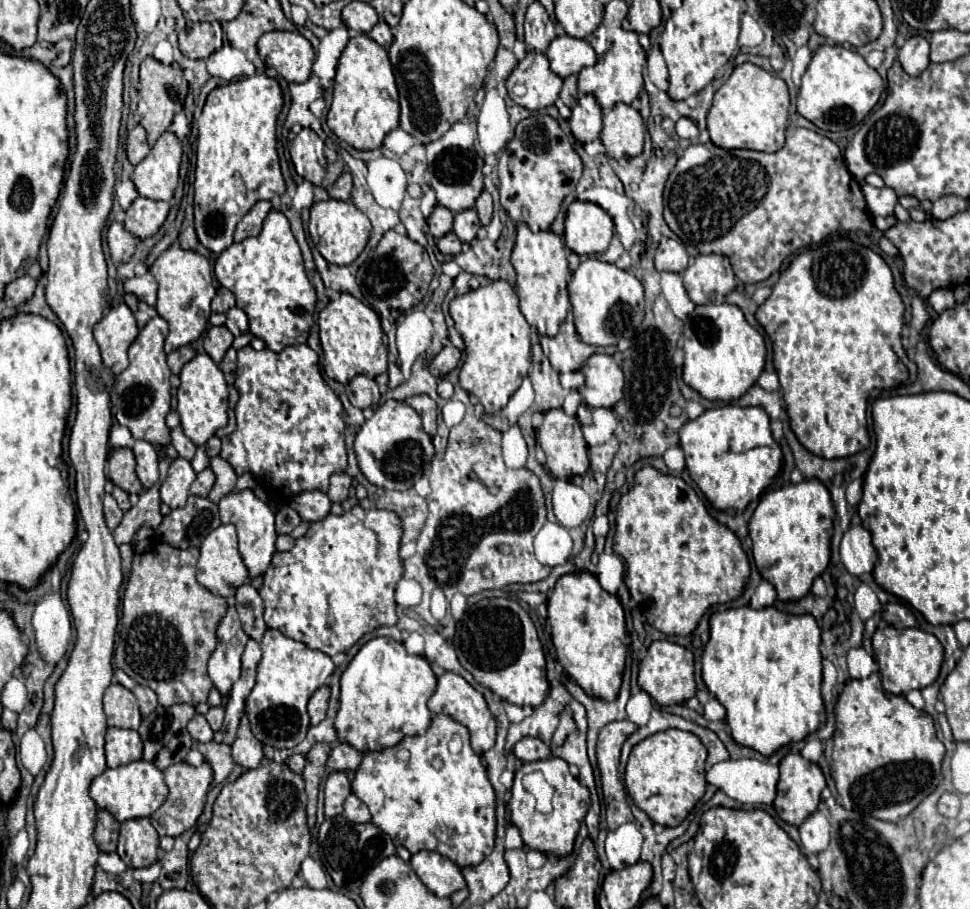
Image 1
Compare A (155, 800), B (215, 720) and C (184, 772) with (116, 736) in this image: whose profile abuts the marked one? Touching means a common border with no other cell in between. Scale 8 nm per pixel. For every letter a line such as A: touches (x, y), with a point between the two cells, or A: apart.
A: touches (124, 764)
B: apart
C: apart

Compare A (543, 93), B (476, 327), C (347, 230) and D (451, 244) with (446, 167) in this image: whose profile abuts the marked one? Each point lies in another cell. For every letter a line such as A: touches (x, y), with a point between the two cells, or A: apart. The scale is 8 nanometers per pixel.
A: apart
B: apart
C: apart
D: apart

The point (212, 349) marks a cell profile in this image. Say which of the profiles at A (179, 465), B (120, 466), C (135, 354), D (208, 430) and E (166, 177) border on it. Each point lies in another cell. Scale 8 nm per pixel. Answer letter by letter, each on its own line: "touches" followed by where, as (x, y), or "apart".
A: apart
B: apart
C: apart
D: touches (211, 358)
E: apart

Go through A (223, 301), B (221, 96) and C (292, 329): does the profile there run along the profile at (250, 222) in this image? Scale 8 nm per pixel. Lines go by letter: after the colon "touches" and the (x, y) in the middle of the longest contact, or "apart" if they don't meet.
A: apart
B: touches (247, 212)
C: touches (260, 230)

